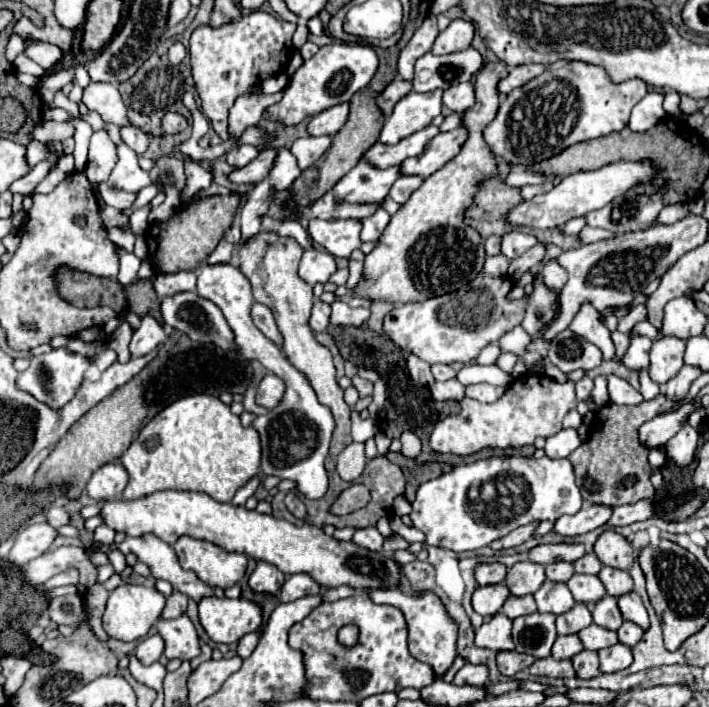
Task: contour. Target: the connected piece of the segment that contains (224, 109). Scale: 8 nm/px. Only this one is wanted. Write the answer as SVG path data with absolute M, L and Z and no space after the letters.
M255 10L243 14L241 20L223 24L219 28L197 26L193 30L189 40L191 72L201 98L203 114L211 120L213 130L223 140L227 140L229 136L227 114L235 98L249 92L261 92L261 84L265 78L285 70L295 50L291 42L295 28L297 26L291 22L275 18L263 10Z

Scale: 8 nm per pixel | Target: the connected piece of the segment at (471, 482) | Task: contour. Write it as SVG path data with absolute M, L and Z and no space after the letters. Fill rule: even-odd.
M507 456L477 460L473 464L459 464L453 466L451 472L421 484L411 504L411 520L413 526L427 536L429 546L439 546L453 552L469 552L507 536L511 530L523 524L541 520L553 522L563 514L575 514L581 510L581 504L583 498L575 484L573 466L567 458L551 460L543 456L537 460L533 456ZM487 482L495 482L499 492L491 506L479 508L481 502L479 498L469 498L469 488L481 488ZM499 506L505 506L507 510L497 510ZM491 512L497 512L497 520L489 518Z

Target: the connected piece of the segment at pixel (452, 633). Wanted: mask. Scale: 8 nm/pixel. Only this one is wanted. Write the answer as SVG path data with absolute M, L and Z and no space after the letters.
M371 590L371 600L377 604L391 604L405 614L405 620L409 626L411 654L421 662L431 664L437 676L443 676L447 668L453 664L453 660L457 658L457 646L455 646L457 630L455 630L455 622L447 618L447 610L443 610L439 596L435 596L433 592L427 592L417 598L417 596L407 596L401 590Z

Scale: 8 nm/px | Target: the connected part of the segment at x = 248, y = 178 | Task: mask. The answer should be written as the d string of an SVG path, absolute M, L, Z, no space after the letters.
M263 150L255 162L249 162L243 170L235 170L229 174L229 180L235 182L235 184L251 184L251 182L261 182L269 176L271 168L273 168L273 162L277 158L277 152L275 150Z

